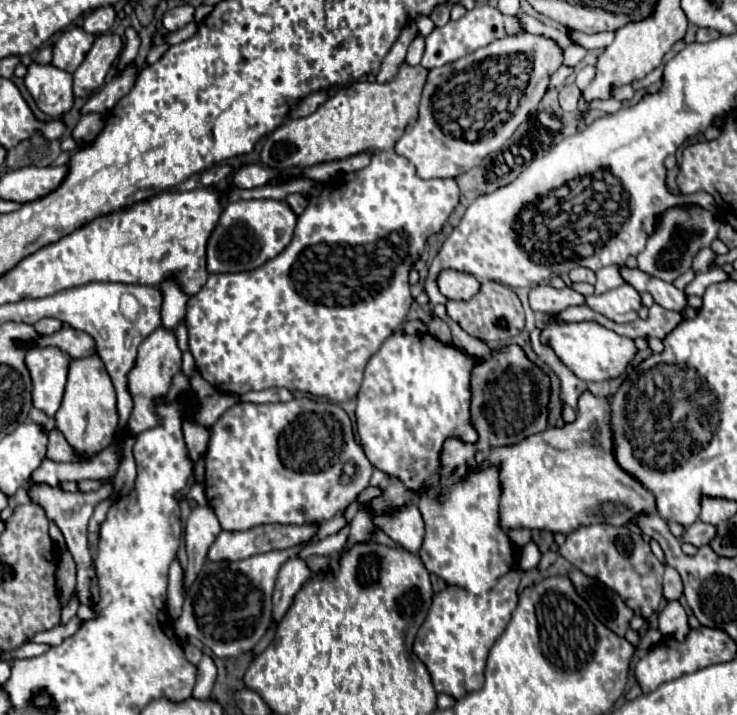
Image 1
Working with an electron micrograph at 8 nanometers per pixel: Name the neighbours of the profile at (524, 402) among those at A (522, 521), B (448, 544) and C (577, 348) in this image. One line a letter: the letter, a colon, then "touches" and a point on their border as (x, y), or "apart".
A: touches (508, 445)
B: touches (469, 424)
C: apart

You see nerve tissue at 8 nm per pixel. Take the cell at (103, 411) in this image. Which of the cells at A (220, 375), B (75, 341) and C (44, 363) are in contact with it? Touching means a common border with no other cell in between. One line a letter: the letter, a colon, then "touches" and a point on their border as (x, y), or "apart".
A: apart
B: touches (84, 357)
C: touches (64, 388)

